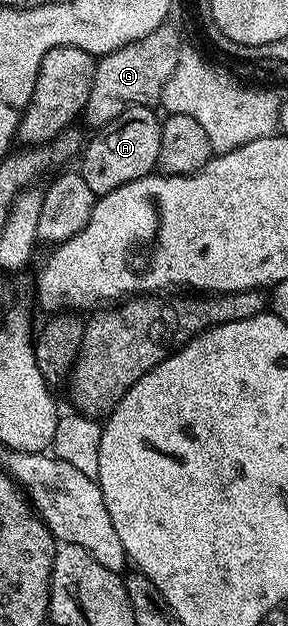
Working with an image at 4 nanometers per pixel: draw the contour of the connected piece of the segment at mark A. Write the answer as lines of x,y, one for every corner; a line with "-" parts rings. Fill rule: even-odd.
131,107
122,112
114,121
110,121
106,126
99,128
93,134
96,136
89,143
87,140
82,151
84,160
78,164
78,170
80,176
86,181
86,185
90,185
90,189
97,197
110,193
130,181
138,181
157,170
158,148
162,145
162,129
160,128
162,119
161,116
156,116
156,113
151,107

